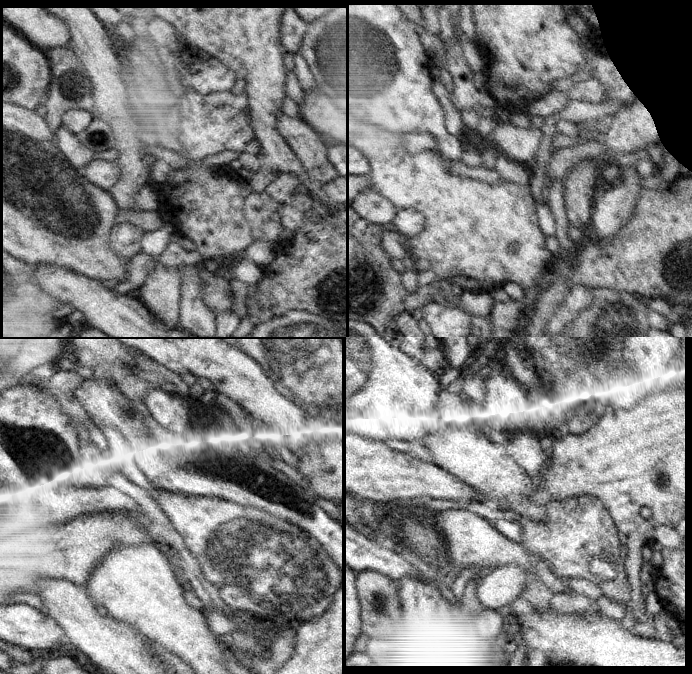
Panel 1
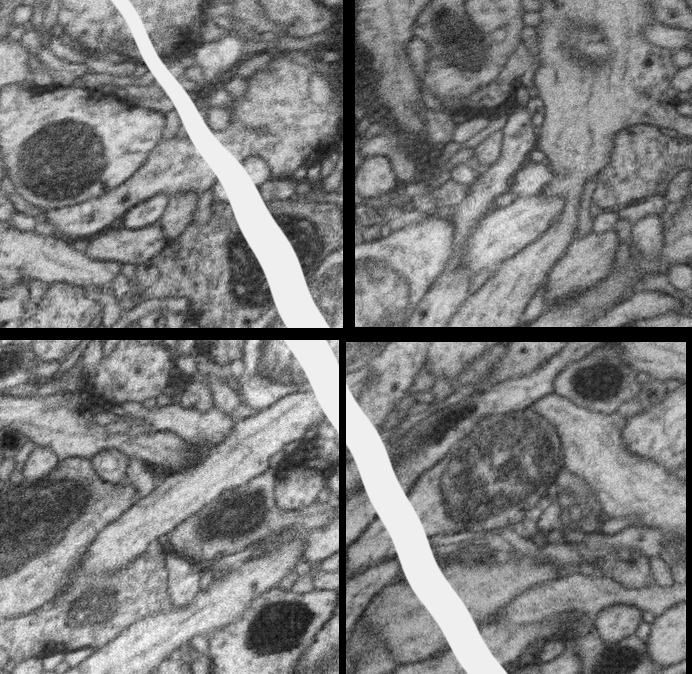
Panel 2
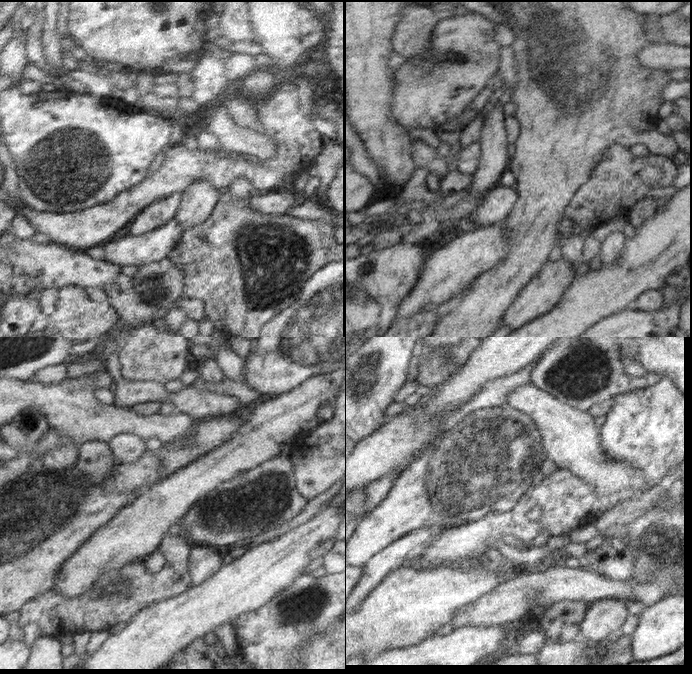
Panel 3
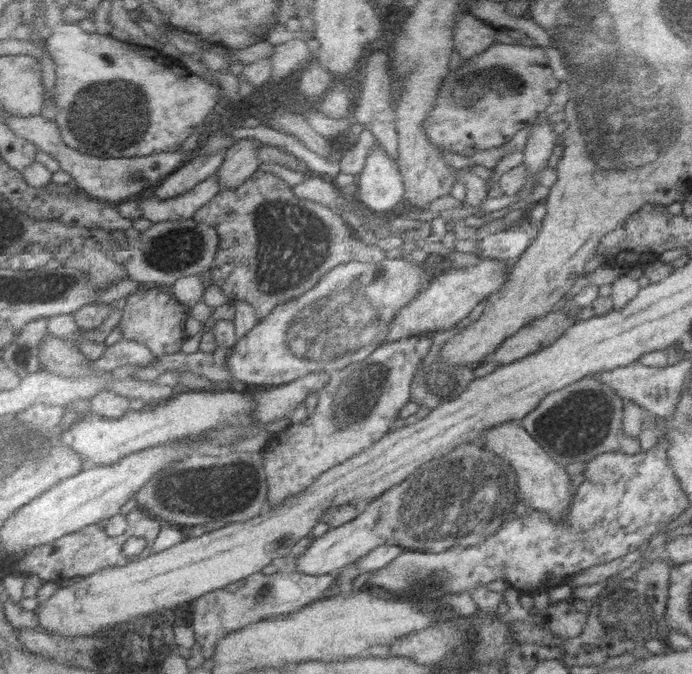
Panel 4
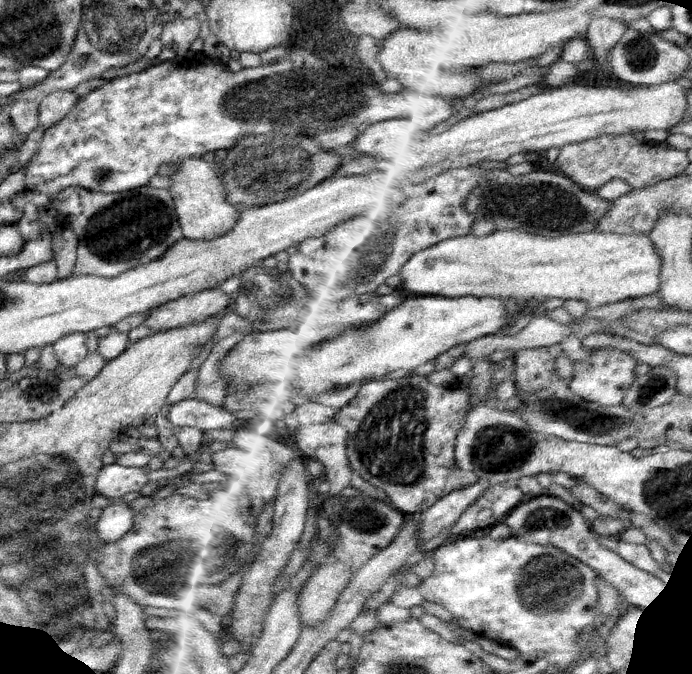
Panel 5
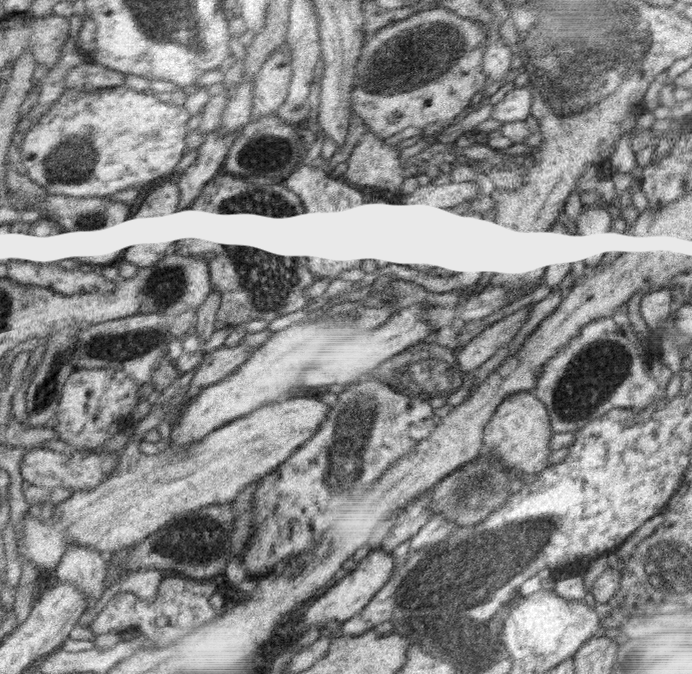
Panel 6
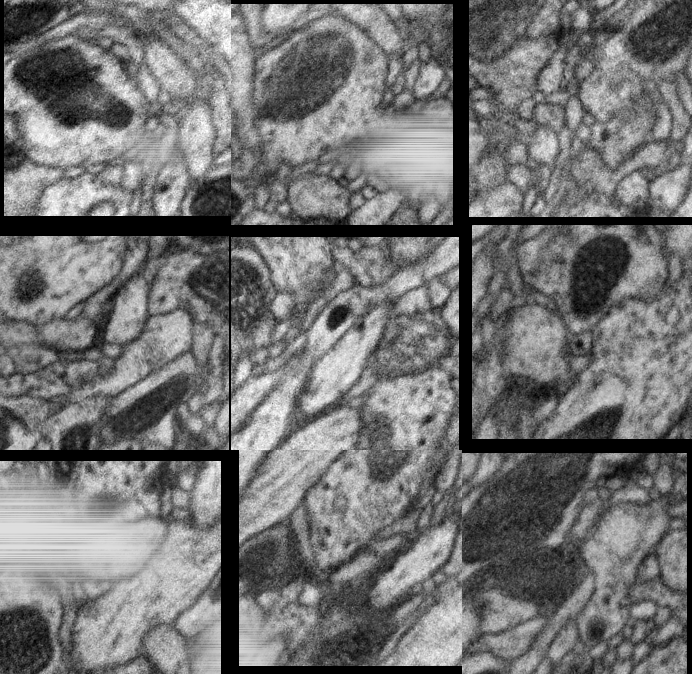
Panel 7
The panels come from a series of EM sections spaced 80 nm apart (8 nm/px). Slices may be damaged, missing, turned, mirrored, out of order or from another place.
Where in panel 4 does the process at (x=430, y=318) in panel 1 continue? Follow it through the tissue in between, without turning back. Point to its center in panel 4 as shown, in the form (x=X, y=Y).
(x=380, y=188)

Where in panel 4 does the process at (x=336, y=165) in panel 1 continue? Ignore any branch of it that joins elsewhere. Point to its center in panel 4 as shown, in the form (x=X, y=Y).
(x=188, y=176)

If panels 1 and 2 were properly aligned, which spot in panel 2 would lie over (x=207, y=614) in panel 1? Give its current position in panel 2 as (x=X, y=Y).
(x=517, y=545)

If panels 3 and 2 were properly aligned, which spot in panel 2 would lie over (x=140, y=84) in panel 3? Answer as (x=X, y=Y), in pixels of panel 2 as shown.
(x=135, y=77)

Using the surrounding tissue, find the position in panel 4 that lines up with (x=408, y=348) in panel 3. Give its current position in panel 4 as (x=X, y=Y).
(x=411, y=370)

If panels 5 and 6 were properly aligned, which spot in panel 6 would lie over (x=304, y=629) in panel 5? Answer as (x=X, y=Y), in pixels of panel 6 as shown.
(x=283, y=30)

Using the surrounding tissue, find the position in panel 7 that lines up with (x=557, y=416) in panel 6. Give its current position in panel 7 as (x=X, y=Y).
(x=577, y=319)

